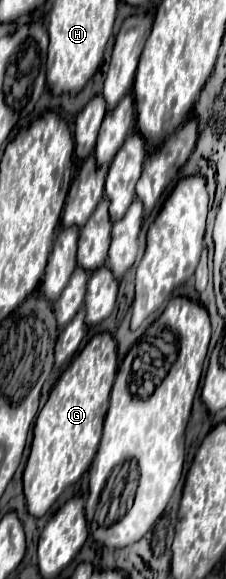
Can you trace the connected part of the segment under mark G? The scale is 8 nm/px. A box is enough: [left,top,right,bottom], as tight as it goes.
[23,333,117,517]

